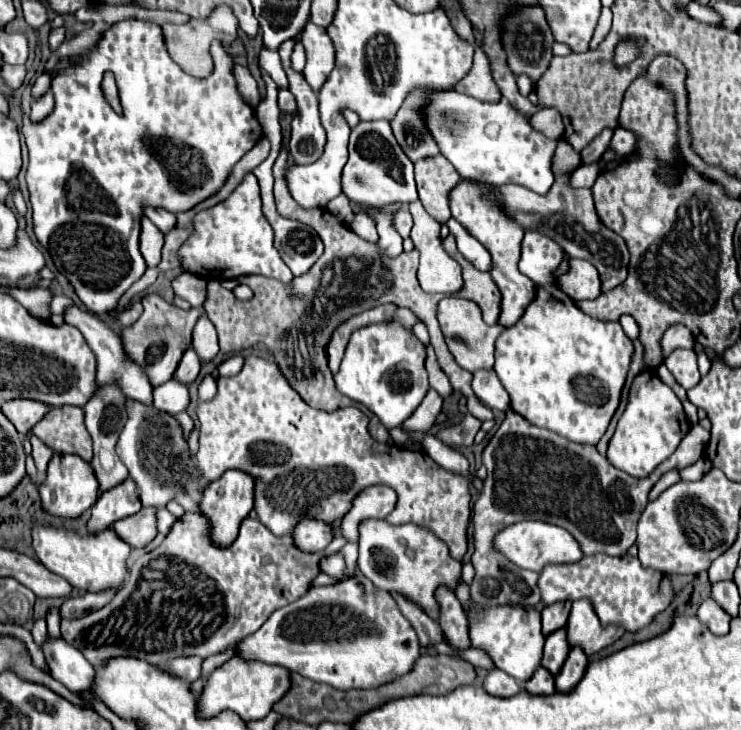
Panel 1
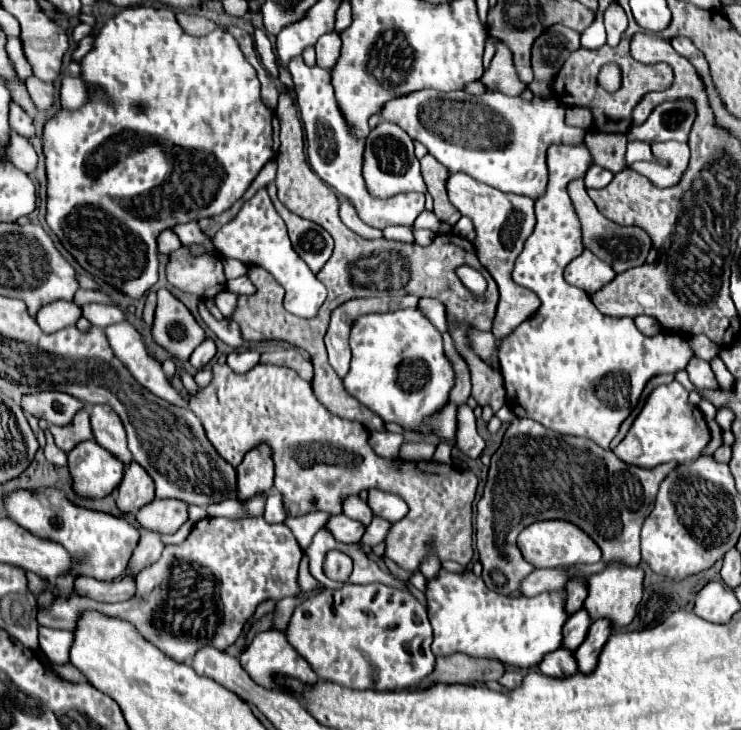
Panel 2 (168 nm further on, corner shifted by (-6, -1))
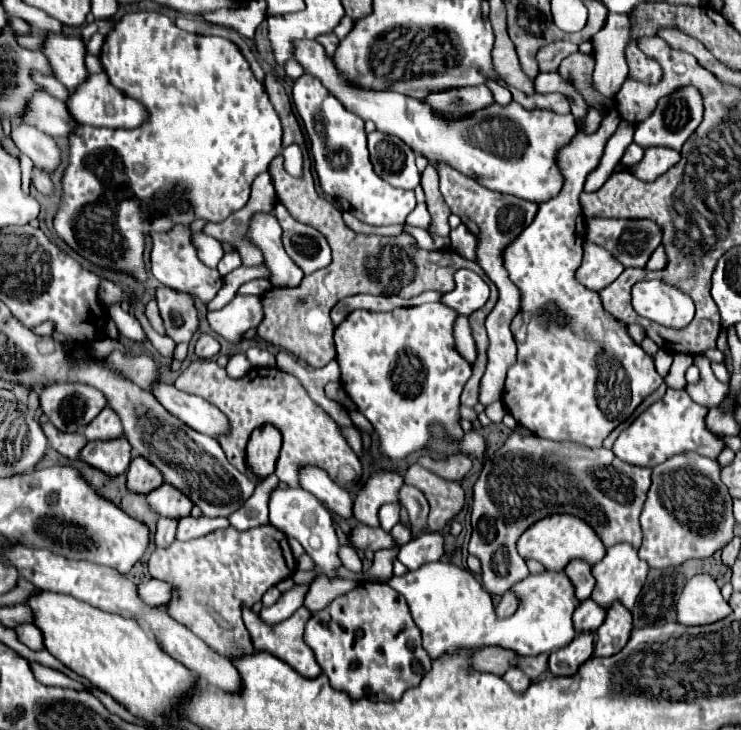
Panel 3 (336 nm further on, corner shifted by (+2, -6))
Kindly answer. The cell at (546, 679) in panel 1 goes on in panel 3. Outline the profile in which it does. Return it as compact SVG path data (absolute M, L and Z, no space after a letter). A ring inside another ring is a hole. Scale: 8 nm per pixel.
M577 634L571 644L549 654L549 662L547 662L549 672L555 676L575 674L577 668L585 660L589 660L591 652L593 652L593 634Z

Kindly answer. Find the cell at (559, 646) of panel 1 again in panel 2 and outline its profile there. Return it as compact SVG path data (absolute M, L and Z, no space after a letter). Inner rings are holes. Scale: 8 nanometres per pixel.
M579 609L577 613L573 613L569 617L569 623L565 623L565 639L563 639L563 647L575 651L587 637L587 631L591 627L591 617L585 609Z

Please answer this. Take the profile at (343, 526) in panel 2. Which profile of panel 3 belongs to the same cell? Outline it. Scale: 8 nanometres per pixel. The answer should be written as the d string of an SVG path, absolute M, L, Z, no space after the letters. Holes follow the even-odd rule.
M365 524L355 526L349 532L349 544L355 550L381 550L381 548L391 548L393 546L393 538L383 532L381 528L369 528Z

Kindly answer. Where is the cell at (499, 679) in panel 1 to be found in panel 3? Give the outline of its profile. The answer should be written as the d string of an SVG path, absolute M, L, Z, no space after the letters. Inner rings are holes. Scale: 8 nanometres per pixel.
M509 668L509 672L503 674L503 680L505 680L515 692L523 692L523 690L527 690L529 684L531 684L531 680L529 680L521 670L517 670L517 668Z

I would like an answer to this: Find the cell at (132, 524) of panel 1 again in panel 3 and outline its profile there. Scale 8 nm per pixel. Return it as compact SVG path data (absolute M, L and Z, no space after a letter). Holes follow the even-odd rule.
M163 484L163 486L155 488L151 494L147 494L147 504L155 514L173 516L173 520L189 516L191 508L193 508L191 500L169 484Z

